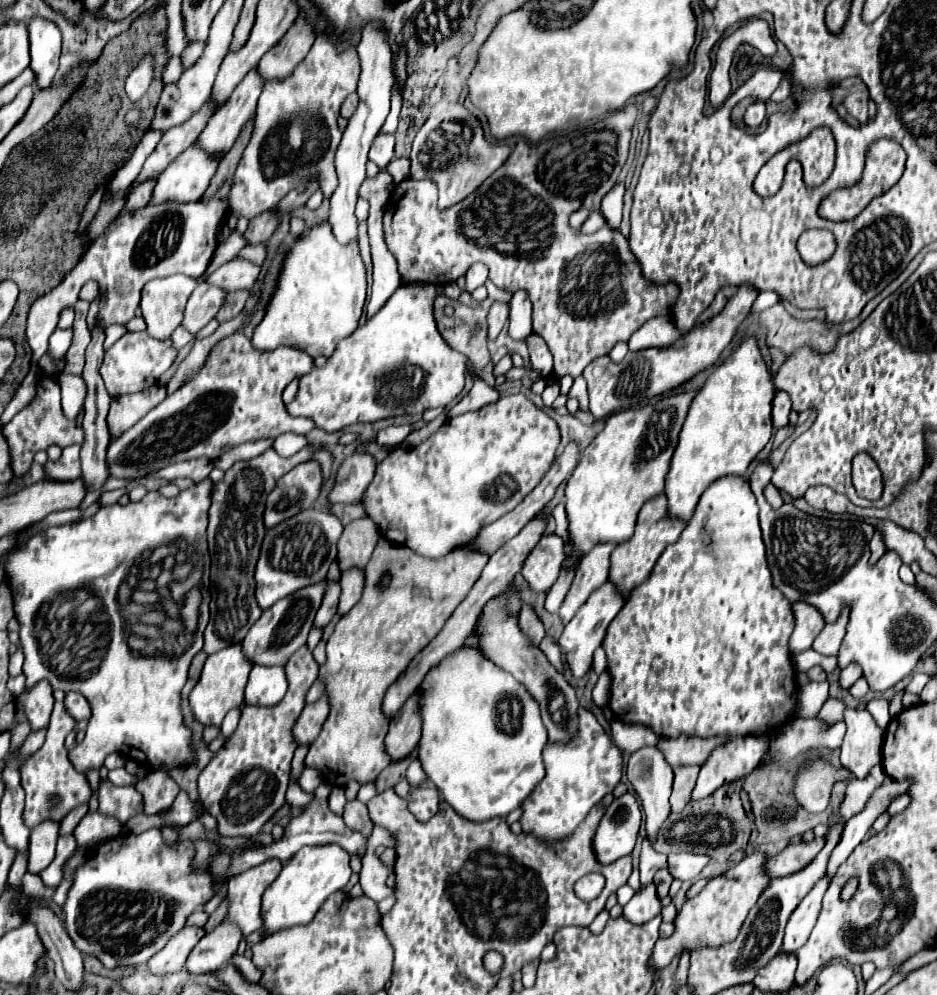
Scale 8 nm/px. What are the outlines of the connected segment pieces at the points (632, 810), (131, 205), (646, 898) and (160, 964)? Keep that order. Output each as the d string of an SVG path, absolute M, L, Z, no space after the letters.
M631 793L615 799L599 821L593 835L593 851L601 865L609 865L625 855L631 855L641 825L641 811Z
M151 177L151 179L145 179L139 187L135 187L135 189L131 191L131 195L127 197L125 209L135 211L135 209L139 209L139 207L147 205L147 203L149 203L149 199L151 199L151 195L153 195L155 183L157 183L157 177Z
M653 883L641 887L641 891L635 893L633 899L623 907L623 917L633 925L643 925L653 917L657 917L659 913L661 913L661 901L655 893Z
M185 927L183 931L179 931L179 935L175 935L175 939L171 939L171 943L167 943L167 947L149 961L151 971L157 975L181 971L185 967L191 949L199 943L203 935L205 935L203 927Z

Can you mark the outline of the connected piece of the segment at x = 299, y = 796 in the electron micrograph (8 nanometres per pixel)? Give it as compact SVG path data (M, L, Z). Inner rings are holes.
M289 781L289 787L287 787L287 793L285 793L285 801L291 805L291 807L303 807L311 801L311 793L303 793L298 783Z

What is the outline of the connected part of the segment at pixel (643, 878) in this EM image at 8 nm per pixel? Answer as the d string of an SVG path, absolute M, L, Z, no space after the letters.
M648 839L642 842L642 850L640 855L639 872L640 882L645 885L653 880L653 875L662 867L667 867L667 856L657 853L652 847Z

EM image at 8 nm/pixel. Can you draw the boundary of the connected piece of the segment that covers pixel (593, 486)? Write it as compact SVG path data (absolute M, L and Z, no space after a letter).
M695 391L663 397L655 405L611 413L603 431L581 451L579 465L565 487L573 549L587 553L597 543L623 543L633 535L637 513L645 501L665 487L679 431L687 417Z

